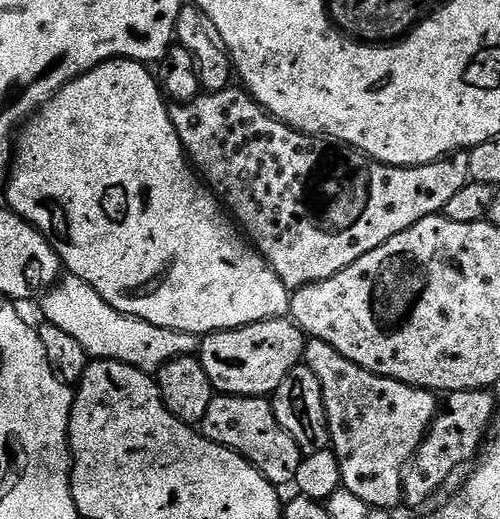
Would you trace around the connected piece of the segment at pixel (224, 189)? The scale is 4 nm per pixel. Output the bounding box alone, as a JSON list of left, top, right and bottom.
[170,88,471,292]

